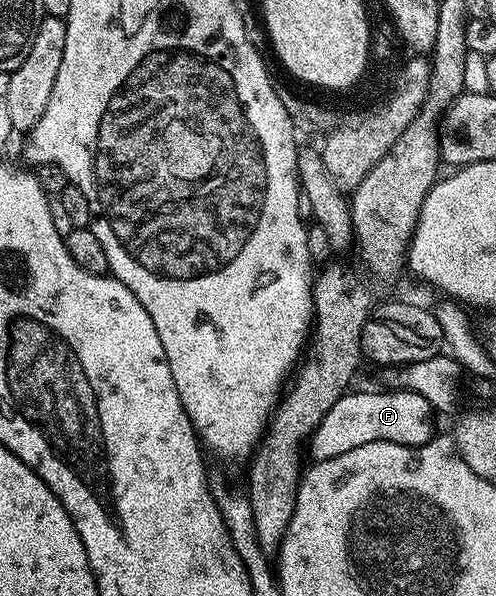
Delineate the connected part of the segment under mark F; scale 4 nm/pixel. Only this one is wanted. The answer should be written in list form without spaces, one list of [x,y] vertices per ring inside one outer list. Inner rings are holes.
[[[391,388],[387,392],[351,390],[331,406],[331,410],[310,436],[307,450],[308,453],[311,452],[314,461],[320,462],[377,441],[417,447],[433,438],[433,419],[435,413],[430,403],[422,395],[409,389]]]

